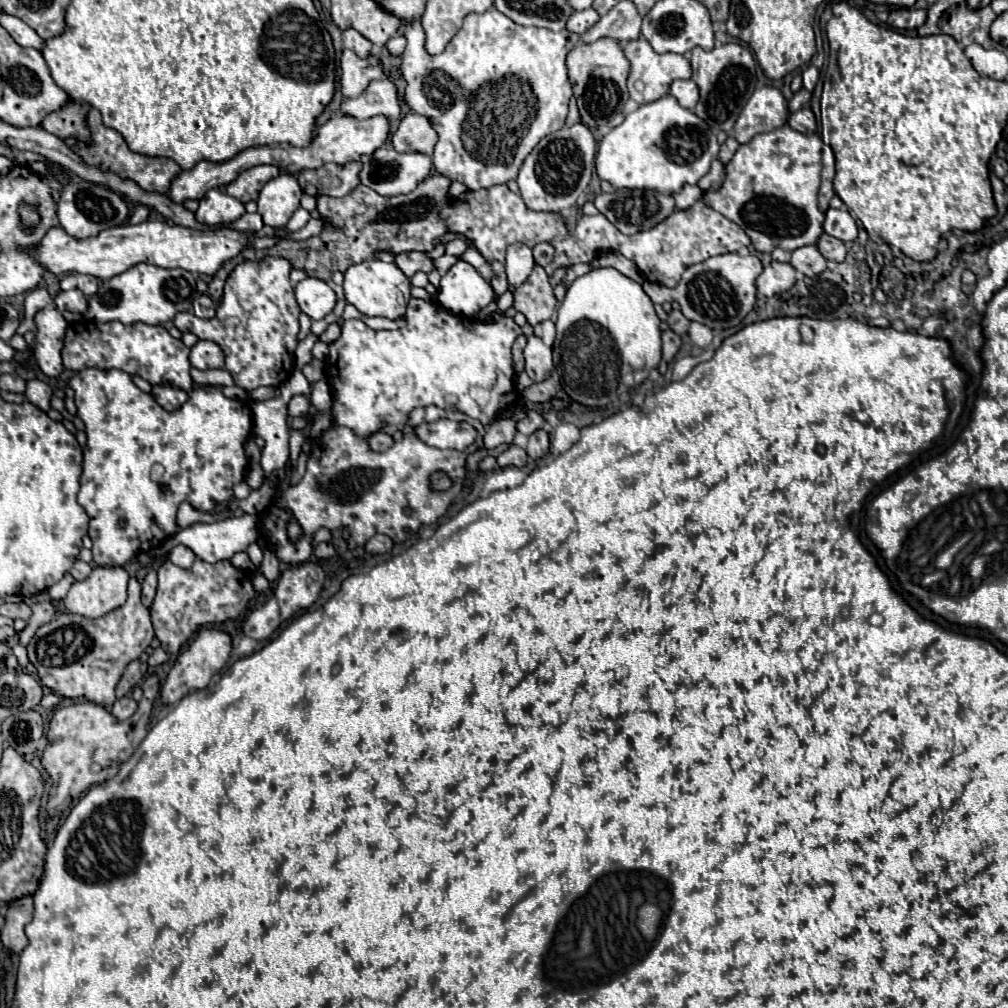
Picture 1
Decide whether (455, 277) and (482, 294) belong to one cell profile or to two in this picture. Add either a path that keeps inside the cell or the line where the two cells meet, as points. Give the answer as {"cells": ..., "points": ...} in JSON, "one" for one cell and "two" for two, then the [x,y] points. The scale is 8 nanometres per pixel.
{"cells":"one","points":[[467,284]]}

